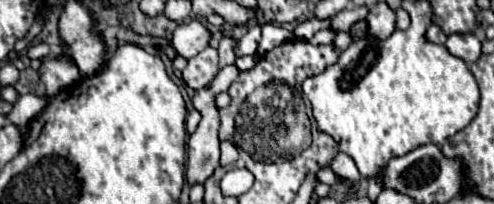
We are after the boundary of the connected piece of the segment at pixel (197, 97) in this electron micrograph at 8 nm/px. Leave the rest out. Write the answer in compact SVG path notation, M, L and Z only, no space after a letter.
M232 64L232 66L224 66L218 76L210 82L210 86L202 88L202 90L196 90L194 96L192 96L192 104L194 108L202 114L202 120L196 128L196 132L190 136L188 140L188 162L186 162L186 178L190 184L196 184L196 182L204 182L206 178L212 176L212 172L218 168L218 160L220 160L220 140L218 140L218 126L220 126L220 116L218 116L218 108L216 108L216 96L224 90L230 88L230 84L238 78L238 68Z

